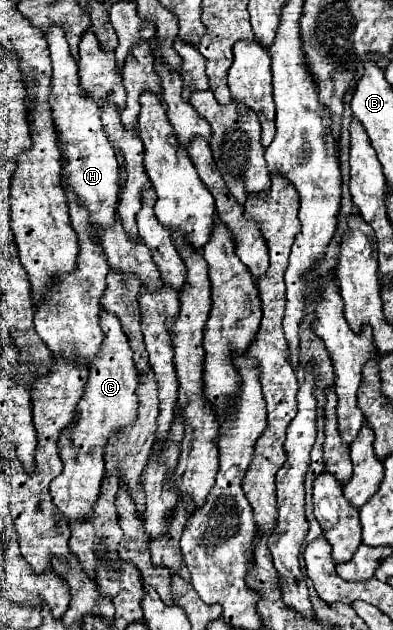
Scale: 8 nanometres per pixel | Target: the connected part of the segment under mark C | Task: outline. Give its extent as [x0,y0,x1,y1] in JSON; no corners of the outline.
[49,311,137,521]

